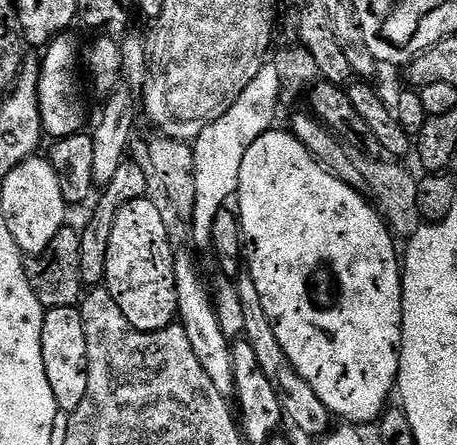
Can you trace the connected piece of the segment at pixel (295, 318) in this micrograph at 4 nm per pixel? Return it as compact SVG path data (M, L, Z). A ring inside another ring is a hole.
M270 131L255 139L255 143L247 147L247 155L243 155L243 167L239 167L239 187L235 194L235 212L241 223L241 236L247 246L247 272L251 275L251 279L255 279L255 288L259 291L259 300L263 302L263 311L267 311L267 319L271 319L275 339L279 339L279 347L287 351L287 359L291 359L295 371L299 371L299 375L303 375L303 379L311 383L315 395L323 399L323 403L334 418L345 423L376 422L390 404L389 393L391 397L397 384L401 358L401 275L403 272L399 249L393 246L394 234L379 212L378 206L362 190L352 189L347 183L343 183L343 179L324 169L313 158L311 151L307 151L307 147L303 147L303 143L299 143L299 139L295 139L292 133Z

